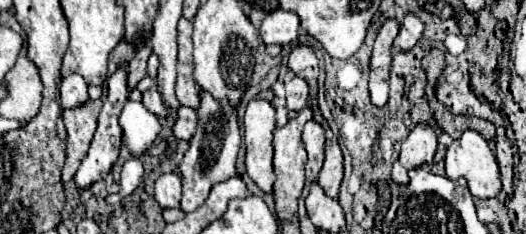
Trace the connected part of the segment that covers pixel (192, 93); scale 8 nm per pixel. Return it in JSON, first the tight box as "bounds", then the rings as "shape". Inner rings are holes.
{"bounds":[177,18,199,110],"shape":[[[187,18],[179,20],[179,62],[177,62],[177,98],[183,106],[189,106],[193,110],[197,110],[199,106],[199,88],[195,86],[193,80],[193,42],[191,42],[191,32],[193,32],[193,24]]]}

